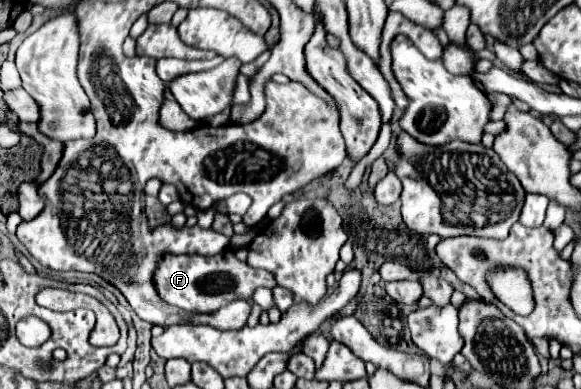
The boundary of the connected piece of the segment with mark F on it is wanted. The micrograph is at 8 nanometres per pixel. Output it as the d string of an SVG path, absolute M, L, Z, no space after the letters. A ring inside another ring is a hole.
M226 248L224 252L216 256L172 256L166 254L158 262L158 268L154 272L154 280L158 286L158 294L162 294L162 300L166 300L172 306L178 306L180 310L186 310L190 314L210 314L218 308L234 302L234 300L246 300L252 304L252 318L254 324L258 324L262 308L254 304L252 294L260 287L275 287L276 280L272 273L250 268L246 262L240 262L232 248ZM204 260L204 262L202 262ZM204 270L204 280L202 280Z

